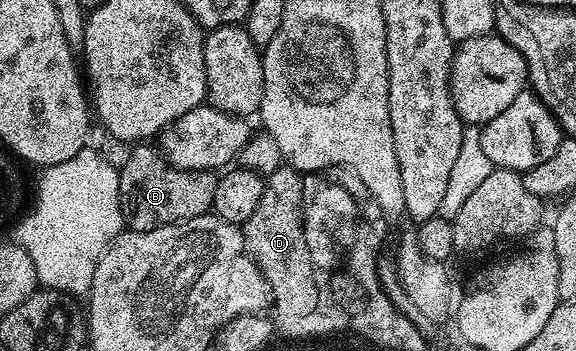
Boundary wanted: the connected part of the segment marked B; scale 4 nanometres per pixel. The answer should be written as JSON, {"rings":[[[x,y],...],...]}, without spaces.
{"rings":[[[136,145],[119,164],[120,208],[129,231],[149,231],[185,223],[212,211],[217,176],[210,171],[187,171],[170,165],[152,145]]]}

